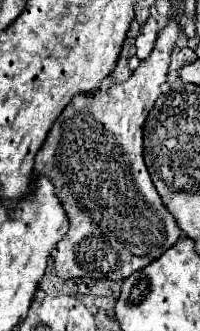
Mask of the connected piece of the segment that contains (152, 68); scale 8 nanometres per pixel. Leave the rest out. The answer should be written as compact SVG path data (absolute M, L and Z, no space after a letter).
M170 18L170 22L160 30L156 46L152 54L140 62L130 80L122 84L114 84L108 90L96 90L86 96L80 94L70 102L64 114L54 122L42 150L36 154L34 174L44 174L52 180L58 198L70 218L70 230L66 238L56 244L56 274L60 278L102 278L102 280L124 280L136 270L142 270L150 262L162 256L164 250L172 248L180 238L178 224L174 216L162 206L154 184L150 182L150 174L142 156L142 128L144 120L162 94L162 84L166 84L170 52L178 38L178 22Z

